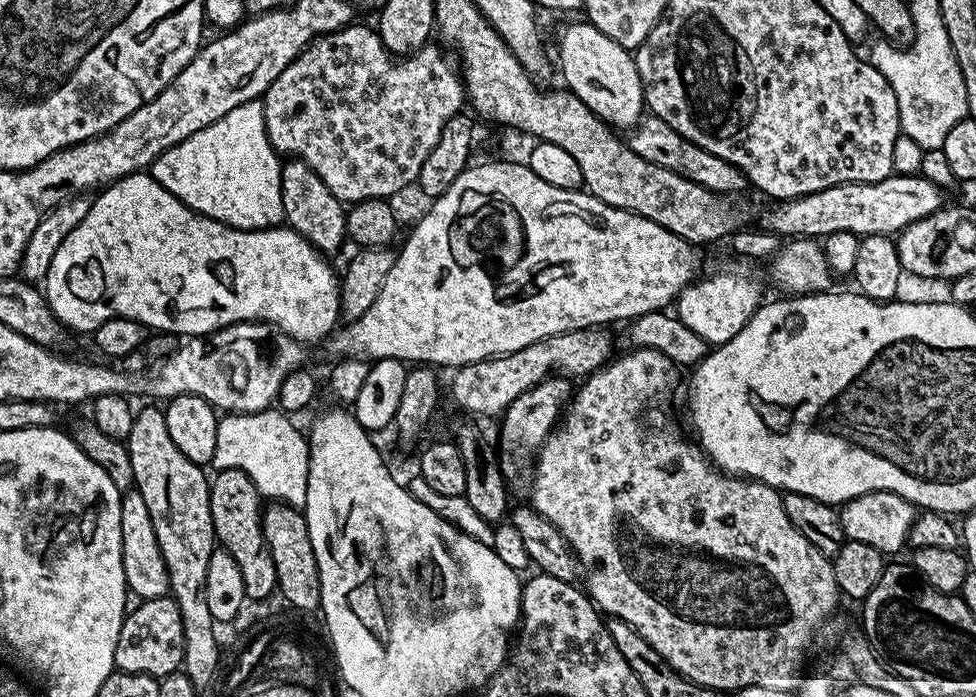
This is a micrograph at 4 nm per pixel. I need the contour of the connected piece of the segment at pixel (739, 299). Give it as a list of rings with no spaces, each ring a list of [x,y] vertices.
[[[724,268],[705,280],[697,278],[687,284],[674,301],[674,315],[709,346],[719,346],[730,342],[750,322],[761,303],[760,284],[746,269]]]

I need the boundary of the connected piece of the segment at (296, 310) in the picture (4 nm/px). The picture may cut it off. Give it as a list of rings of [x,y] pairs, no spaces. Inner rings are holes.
[[[147,171],[132,172],[128,176],[122,176],[113,180],[93,199],[90,210],[70,234],[66,234],[66,242],[58,246],[58,254],[54,254],[54,262],[50,262],[48,275],[42,281],[42,291],[48,301],[48,309],[56,315],[65,329],[73,328],[76,332],[95,333],[102,322],[106,322],[115,316],[137,320],[144,325],[145,329],[157,332],[172,332],[181,338],[195,338],[197,336],[208,336],[217,332],[220,328],[229,328],[231,324],[247,324],[249,322],[263,322],[272,325],[274,328],[286,330],[288,337],[297,340],[299,344],[311,346],[316,344],[324,335],[327,337],[328,316],[334,318],[340,316],[340,285],[338,276],[332,273],[332,268],[327,264],[325,257],[306,239],[294,229],[287,226],[274,228],[232,228],[217,220],[211,220],[209,216],[200,216],[193,208],[188,208],[174,194],[170,194],[161,186],[156,179]]]

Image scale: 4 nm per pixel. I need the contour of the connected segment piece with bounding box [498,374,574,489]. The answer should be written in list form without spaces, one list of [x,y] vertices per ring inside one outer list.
[[[556,374],[526,390],[526,394],[518,394],[518,398],[514,398],[514,402],[510,402],[510,406],[504,409],[499,421],[501,424],[498,459],[500,473],[510,482],[513,489],[529,487],[530,469],[541,446],[561,419],[562,409],[569,403],[573,392],[573,381],[563,374]]]

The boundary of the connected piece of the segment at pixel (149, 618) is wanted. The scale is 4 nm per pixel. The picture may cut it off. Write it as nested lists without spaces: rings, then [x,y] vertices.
[[[166,595],[162,598],[137,603],[137,605],[136,609],[133,607],[125,615],[122,622],[122,630],[118,634],[118,646],[114,650],[116,668],[130,674],[150,674],[157,678],[169,676],[171,672],[181,671],[184,662],[184,631],[182,630],[182,614],[175,600],[171,595]]]

